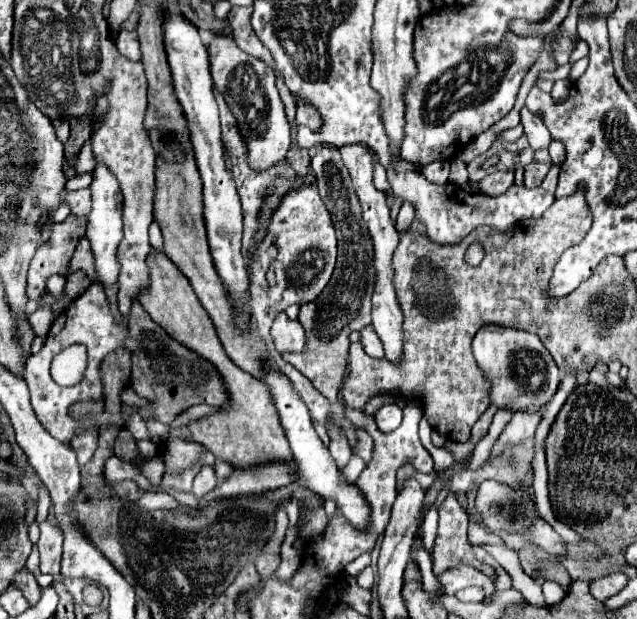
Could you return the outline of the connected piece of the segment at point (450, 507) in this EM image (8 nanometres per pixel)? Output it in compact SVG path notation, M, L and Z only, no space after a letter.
M449 494L449 498L439 508L439 530L437 530L435 550L433 550L435 576L461 562L479 566L467 542L467 526L469 526L467 512L457 502L457 498Z

